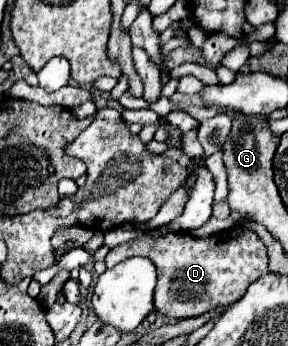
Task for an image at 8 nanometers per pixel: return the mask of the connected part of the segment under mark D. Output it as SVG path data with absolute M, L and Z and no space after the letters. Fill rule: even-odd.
M233 227L227 233L211 235L205 239L187 233L169 233L161 237L137 237L123 245L113 247L105 263L115 267L129 257L147 257L157 267L155 285L155 309L171 319L199 317L215 307L227 307L239 301L247 287L269 273L267 251L261 239L249 227Z

